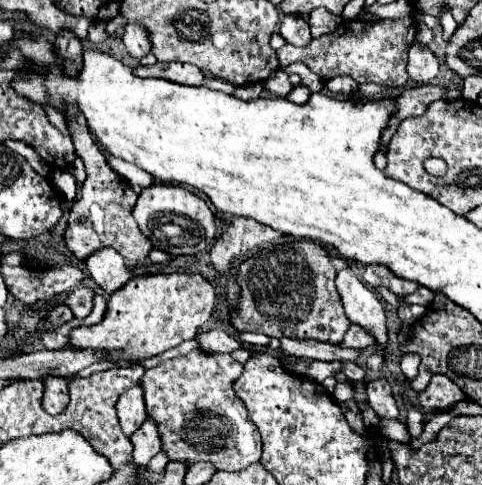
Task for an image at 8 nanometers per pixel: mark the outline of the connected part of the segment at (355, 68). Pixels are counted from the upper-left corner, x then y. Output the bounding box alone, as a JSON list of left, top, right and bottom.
[276,19,414,87]

